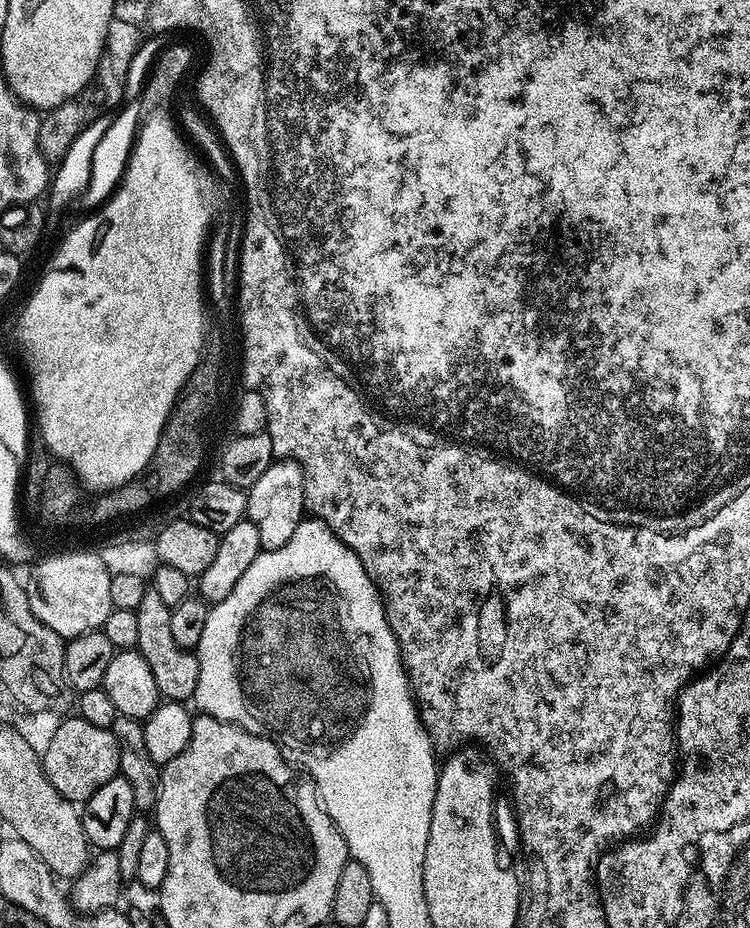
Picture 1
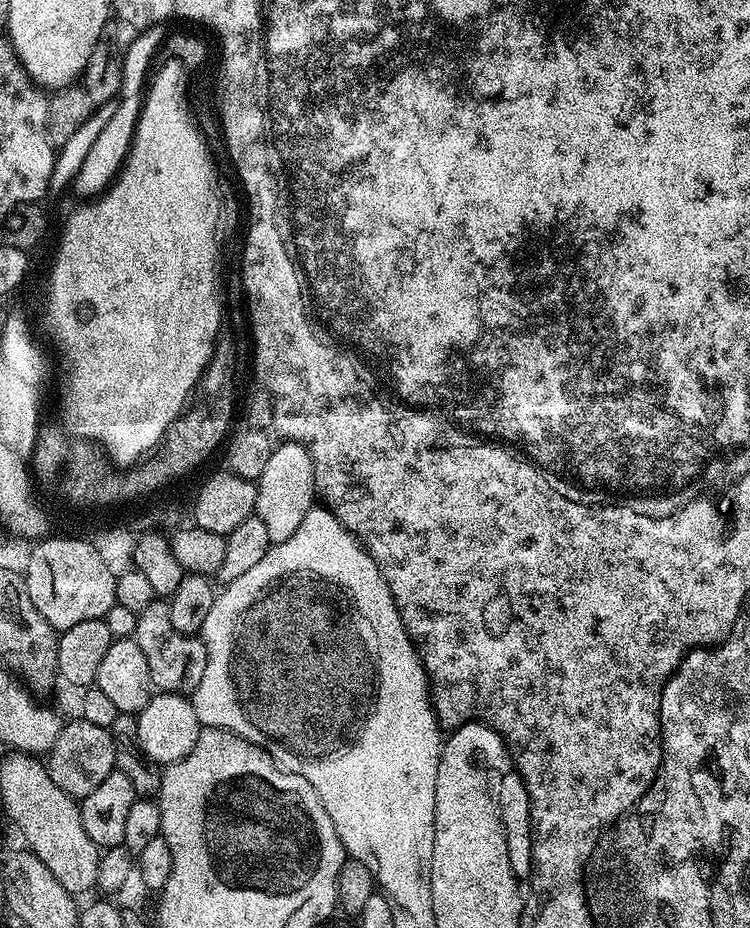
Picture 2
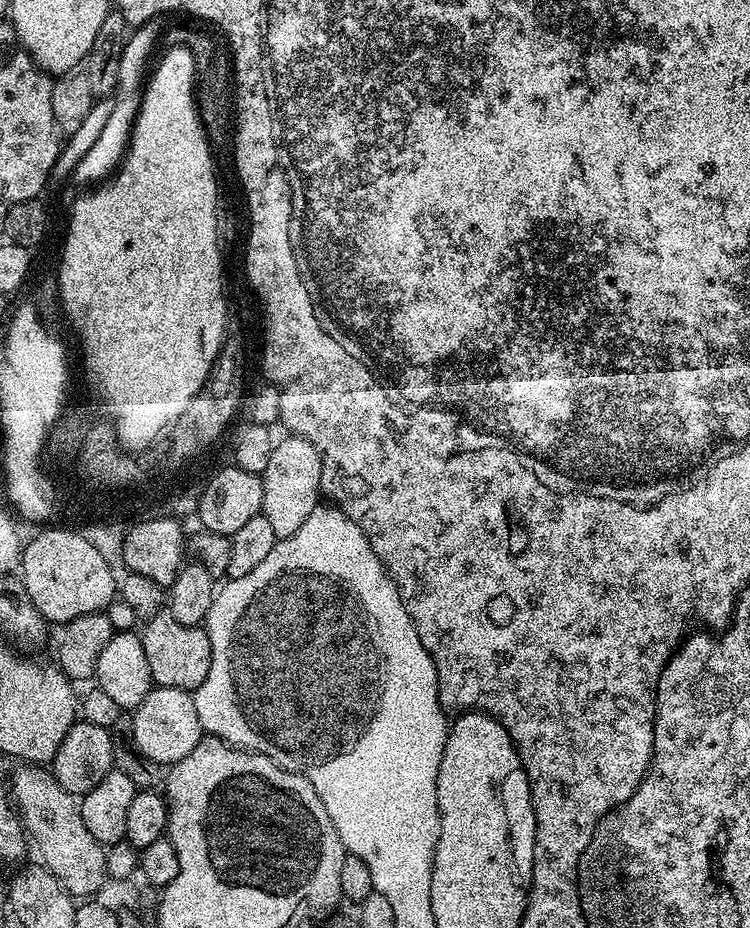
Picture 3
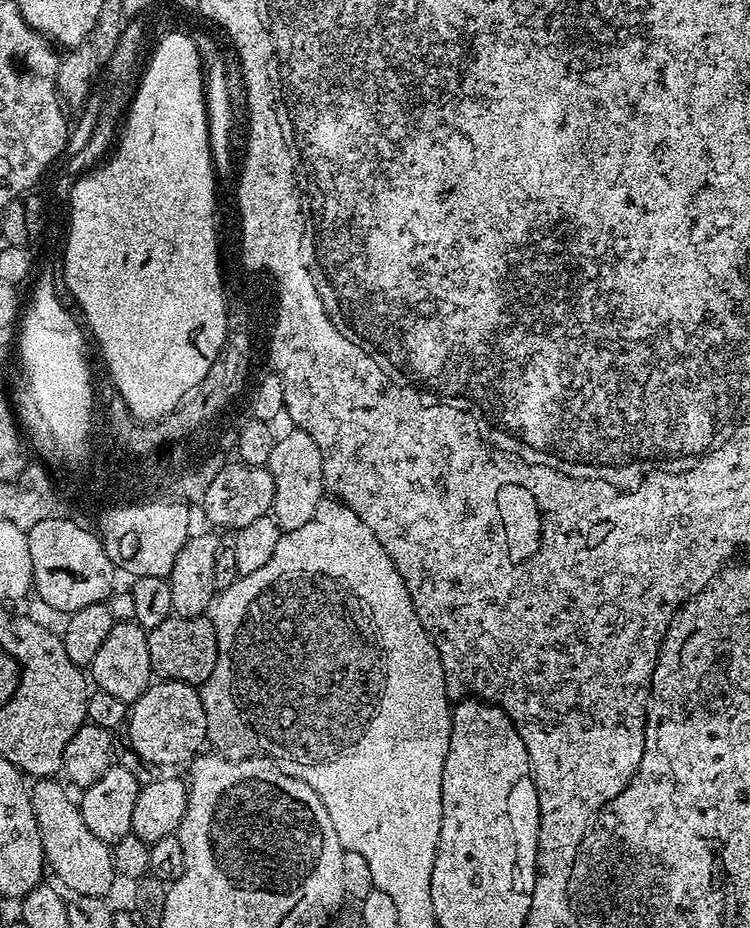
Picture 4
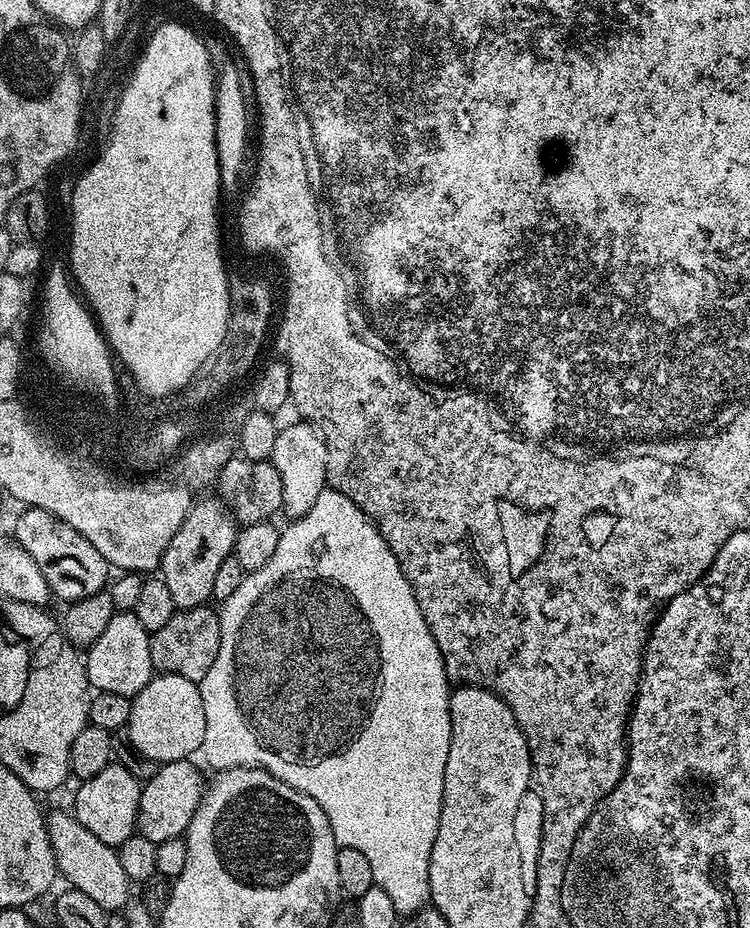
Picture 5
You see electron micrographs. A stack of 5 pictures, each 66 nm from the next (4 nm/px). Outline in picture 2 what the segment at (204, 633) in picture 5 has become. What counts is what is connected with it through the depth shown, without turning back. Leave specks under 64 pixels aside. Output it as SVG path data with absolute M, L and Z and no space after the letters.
M167 599L152 600L146 610L136 613L134 638L146 658L146 666L150 666L150 682L157 693L188 696L198 690L198 682L202 682L202 674L206 674L206 650L198 646L197 637L178 634L178 630L174 630Z

